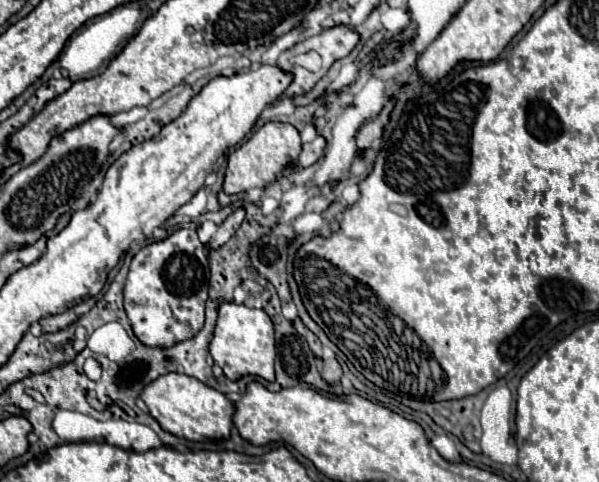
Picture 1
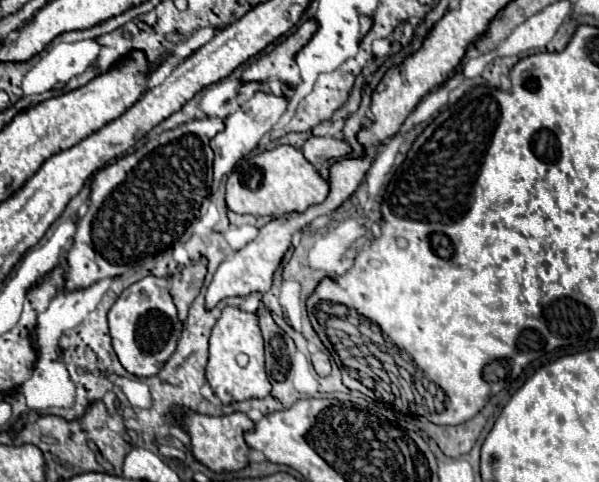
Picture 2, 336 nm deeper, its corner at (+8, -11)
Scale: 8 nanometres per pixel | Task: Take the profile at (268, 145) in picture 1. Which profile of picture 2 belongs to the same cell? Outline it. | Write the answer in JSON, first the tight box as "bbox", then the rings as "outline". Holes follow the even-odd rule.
{"bbox":[226,145,330,217],"outline":[[[278,145],[272,151],[262,151],[258,155],[242,159],[226,181],[226,203],[234,213],[248,215],[270,215],[278,217],[292,211],[306,211],[308,205],[322,203],[330,193],[326,179],[306,161],[300,149],[292,145]]]}

